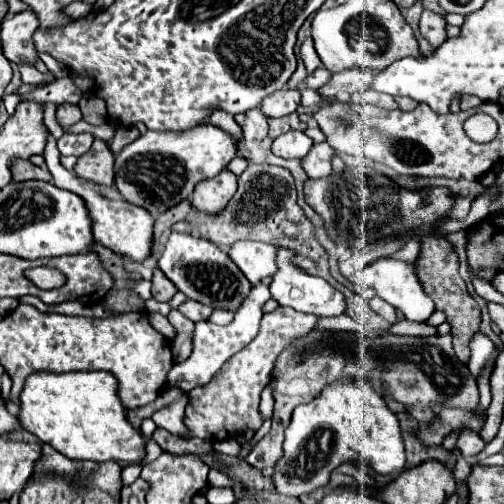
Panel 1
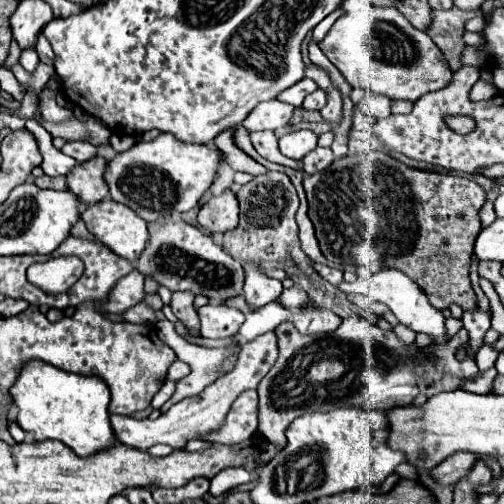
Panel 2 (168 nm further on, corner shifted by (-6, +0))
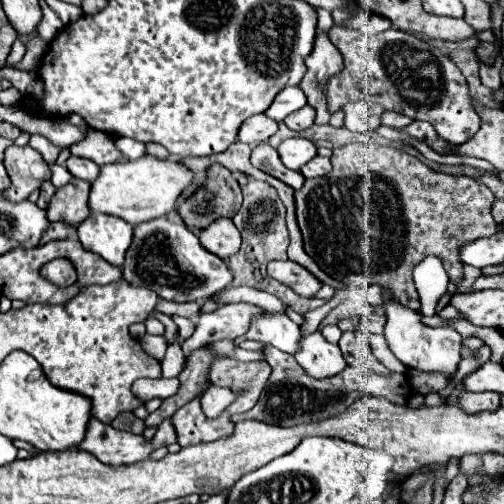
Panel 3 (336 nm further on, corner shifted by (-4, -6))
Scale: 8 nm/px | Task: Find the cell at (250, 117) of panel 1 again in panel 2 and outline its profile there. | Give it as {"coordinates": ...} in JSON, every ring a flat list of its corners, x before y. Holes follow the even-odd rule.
{"coordinates":[[255,132,251,134,251,142,255,146,255,150,269,162,275,162,275,164,283,164,283,166,289,166,293,170,299,170,299,162,297,160,291,160,287,156,283,156,277,148,277,136,273,132]]}

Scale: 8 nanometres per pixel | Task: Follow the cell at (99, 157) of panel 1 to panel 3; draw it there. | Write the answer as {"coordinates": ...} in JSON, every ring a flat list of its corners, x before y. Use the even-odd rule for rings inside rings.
{"coordinates":[[71,180,63,188,55,192,47,206,47,216,51,222,65,220,69,224,81,224,89,214,89,190,91,184,87,180]]}

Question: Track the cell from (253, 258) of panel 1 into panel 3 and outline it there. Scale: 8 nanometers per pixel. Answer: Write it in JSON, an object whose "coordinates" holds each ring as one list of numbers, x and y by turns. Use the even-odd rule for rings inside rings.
{"coordinates":[[263,310,257,316,253,316,249,332,243,338,273,344,275,348,293,354,299,348,301,332,299,326,287,314]]}

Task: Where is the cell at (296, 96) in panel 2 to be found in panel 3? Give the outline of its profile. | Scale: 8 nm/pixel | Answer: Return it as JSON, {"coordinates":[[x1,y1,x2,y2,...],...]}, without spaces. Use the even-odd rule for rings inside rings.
{"coordinates":[[299,86,295,88,283,88,279,94,277,94,277,100,273,100,273,104,267,108,267,116,281,122,285,120,291,112,303,108,307,104,305,100,305,92,301,92]]}

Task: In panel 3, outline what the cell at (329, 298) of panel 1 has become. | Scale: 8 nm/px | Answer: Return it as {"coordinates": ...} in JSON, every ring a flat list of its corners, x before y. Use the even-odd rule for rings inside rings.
{"coordinates":[[313,332,301,338,301,348,295,352,295,360,313,378,335,376,345,368,339,346,329,342,321,332]]}

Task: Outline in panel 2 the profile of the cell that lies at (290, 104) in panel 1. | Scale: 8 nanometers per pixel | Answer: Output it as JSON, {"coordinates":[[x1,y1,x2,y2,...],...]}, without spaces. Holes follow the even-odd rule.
{"coordinates":[[263,102,259,104,243,122,243,126,249,132,261,132,261,130,277,130,289,122,293,114,293,106,287,106,285,102]]}

